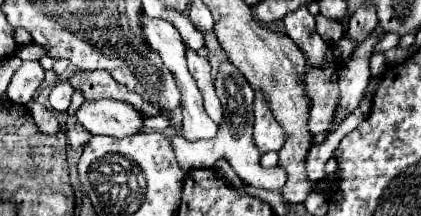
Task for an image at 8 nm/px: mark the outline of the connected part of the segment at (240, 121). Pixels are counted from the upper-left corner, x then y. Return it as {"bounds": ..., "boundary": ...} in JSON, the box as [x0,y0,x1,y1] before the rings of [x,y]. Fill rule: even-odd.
{"bounds":[168,60,286,190],"boundary":[[[228,60],[220,62],[218,66],[218,74],[214,80],[218,98],[224,106],[224,126],[220,126],[216,138],[209,140],[199,140],[195,142],[187,141],[180,132],[172,134],[168,140],[172,142],[172,150],[178,158],[178,164],[184,172],[190,172],[194,168],[212,168],[212,162],[216,162],[216,158],[228,158],[228,162],[232,162],[232,168],[236,172],[240,172],[240,178],[244,178],[250,186],[256,188],[264,188],[264,190],[282,190],[284,182],[286,182],[286,174],[284,170],[276,168],[262,168],[260,166],[260,152],[256,150],[254,142],[252,142],[252,124],[254,124],[254,112],[252,112],[252,98],[254,92],[248,86],[248,80],[244,78],[244,74],[240,70],[236,70],[236,66]]]}

